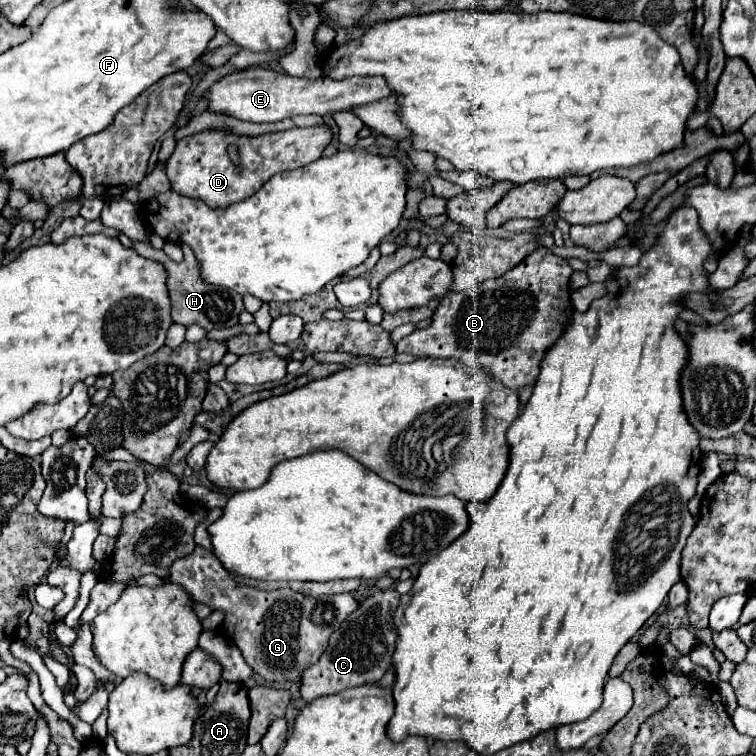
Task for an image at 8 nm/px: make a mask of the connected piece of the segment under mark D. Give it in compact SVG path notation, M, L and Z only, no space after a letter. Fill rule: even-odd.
M326 125L320 127L294 127L280 133L266 135L236 135L228 129L208 129L178 141L174 153L166 161L166 175L172 189L180 195L200 199L212 209L226 209L236 201L252 197L272 175L304 167L322 157L324 147L332 141L332 131ZM226 145L238 145L240 163L232 163L226 153Z

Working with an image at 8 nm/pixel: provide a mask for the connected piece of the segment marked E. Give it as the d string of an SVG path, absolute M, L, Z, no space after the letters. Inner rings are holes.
M254 67L232 73L210 87L204 95L208 101L208 109L212 113L228 113L230 117L252 121L252 123L274 123L296 115L334 115L342 111L352 111L364 103L374 103L384 97L392 97L392 89L388 89L386 79L376 77L348 77L348 79L332 79L332 77L292 77L288 73L274 73L268 77L254 79Z

